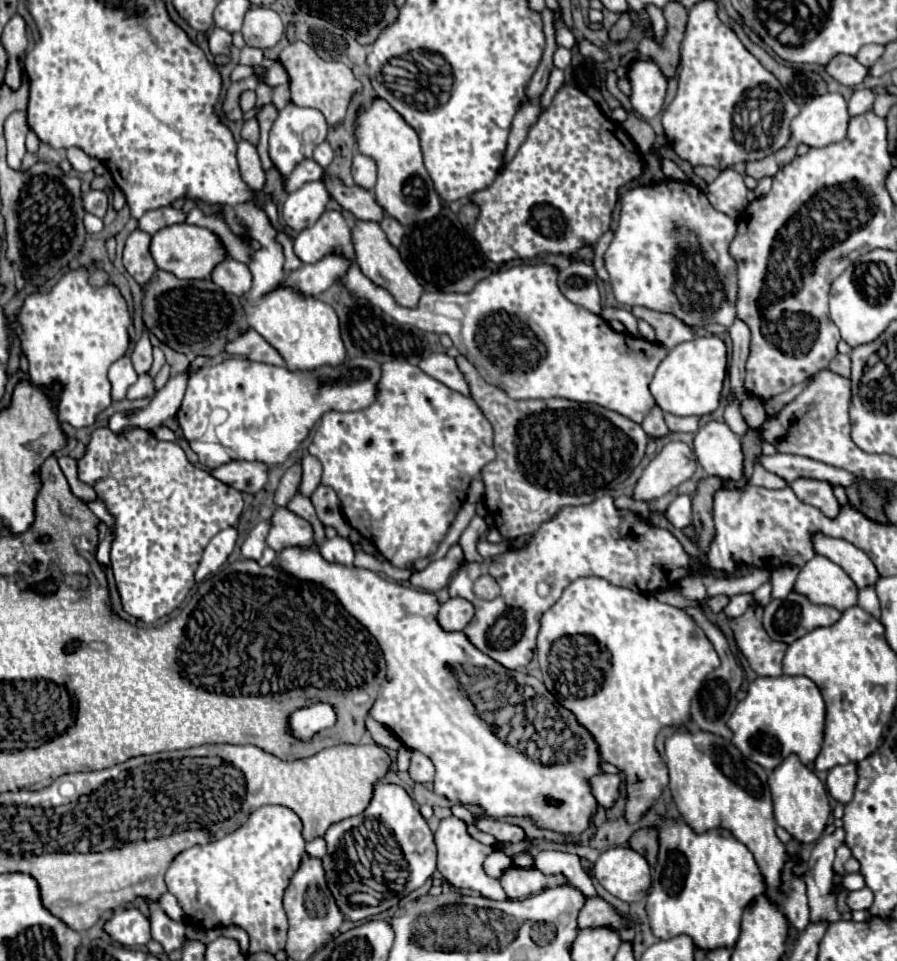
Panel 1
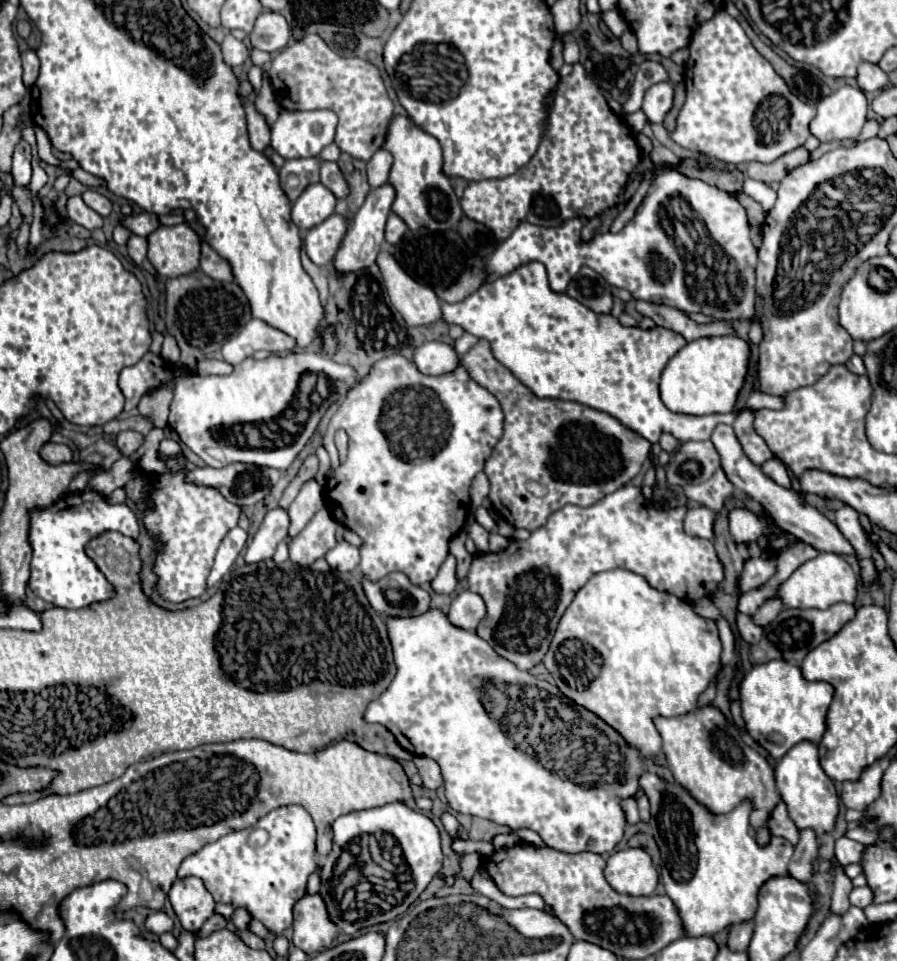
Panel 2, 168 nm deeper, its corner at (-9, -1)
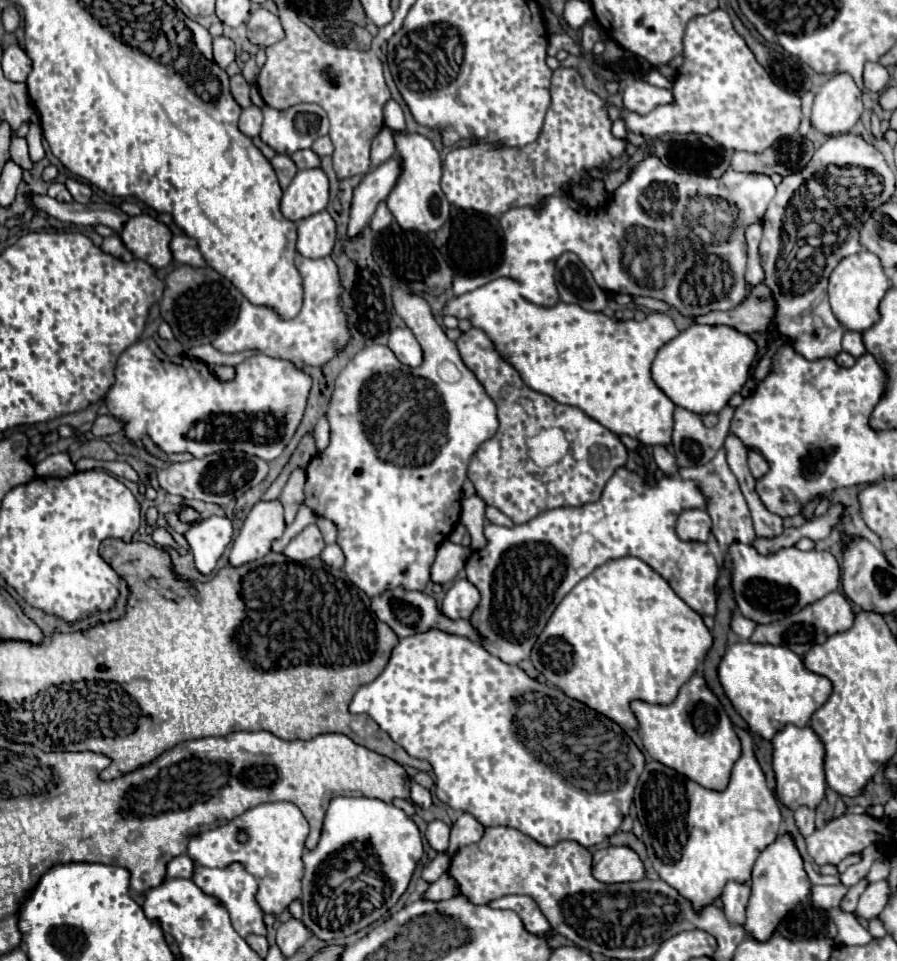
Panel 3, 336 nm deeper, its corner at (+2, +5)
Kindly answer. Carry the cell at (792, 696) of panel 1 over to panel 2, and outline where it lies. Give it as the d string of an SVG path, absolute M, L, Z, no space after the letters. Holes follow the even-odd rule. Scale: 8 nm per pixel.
M772 660L768 664L754 666L740 684L740 700L742 700L742 718L746 722L748 734L774 758L780 760L792 746L798 742L814 742L818 744L826 730L826 714L832 702L834 688L828 682L810 682L802 678L802 672L798 666L792 666L784 660Z

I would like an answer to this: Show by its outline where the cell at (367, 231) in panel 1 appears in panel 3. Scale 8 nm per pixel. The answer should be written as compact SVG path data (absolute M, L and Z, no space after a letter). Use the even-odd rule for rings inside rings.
M395 286L395 290L393 290L393 302L395 302L397 314L405 320L405 324L411 328L411 332L417 336L417 340L421 344L423 364L417 366L417 368L404 366L397 360L392 350L382 344L371 344L369 348L363 348L361 352L357 352L357 356L339 374L339 378L335 382L335 394L331 396L331 402L329 402L327 416L329 416L329 424L331 424L331 444L309 462L309 466L307 466L307 482L305 482L305 506L309 506L315 516L327 518L327 520L331 520L337 526L337 544L345 552L343 572L349 576L349 580L353 584L357 584L357 588L361 588L371 598L373 596L381 596L381 592L385 592L389 588L397 588L397 586L403 586L403 588L409 588L409 590L419 590L419 592L425 590L425 586L431 580L429 578L429 570L431 570L431 564L435 560L435 552L437 552L439 544L451 534L451 530L459 522L459 514L461 514L461 486L463 486L463 482L467 478L469 458L477 452L477 448L485 440L489 440L489 438L495 436L497 426L499 426L493 400L487 396L485 388L481 388L481 384L473 376L473 372L463 364L463 360L461 360L461 356L457 352L455 342L451 342L445 336L443 328L435 322L429 304L421 296L415 296L409 290L403 290L399 286ZM445 362L453 364L459 376L447 378L441 372L441 368L443 368Z

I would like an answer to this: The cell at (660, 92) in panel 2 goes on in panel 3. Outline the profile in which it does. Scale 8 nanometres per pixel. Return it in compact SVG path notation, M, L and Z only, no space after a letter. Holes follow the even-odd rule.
M635 80L623 90L625 108L629 108L629 110L633 110L637 114L647 114L655 106L671 104L671 102L673 102L673 94L669 90L655 88L651 84L643 82L643 80Z

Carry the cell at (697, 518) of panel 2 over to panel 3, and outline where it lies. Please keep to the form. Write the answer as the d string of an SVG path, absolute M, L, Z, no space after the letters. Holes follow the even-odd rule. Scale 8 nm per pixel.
M685 510L677 520L677 536L685 542L707 542L711 518L705 510Z

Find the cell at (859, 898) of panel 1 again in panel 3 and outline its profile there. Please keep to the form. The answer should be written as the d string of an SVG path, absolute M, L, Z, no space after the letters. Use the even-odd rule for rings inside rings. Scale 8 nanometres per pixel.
M839 884L839 886L811 886L811 900L815 906L819 906L823 910L831 910L831 908L839 906L845 892L847 892L847 888L843 884Z

